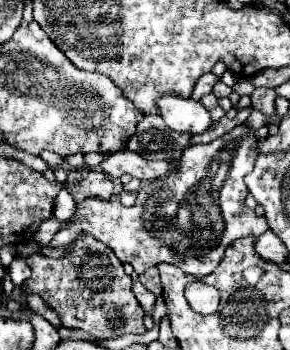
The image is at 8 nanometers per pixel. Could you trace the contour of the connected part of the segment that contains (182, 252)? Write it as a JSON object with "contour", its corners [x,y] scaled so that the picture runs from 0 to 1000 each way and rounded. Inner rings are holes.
{"contour":[[[814,360],[724,411],[641,423],[621,480],[497,526],[469,554],[462,589],[428,589],[407,566],[283,571],[262,583],[248,640],[207,651],[172,709],[241,697],[269,674],[324,674],[386,709],[421,749],[455,754],[469,783],[572,749],[621,760],[641,783],[676,794],[717,789],[766,743],[772,709],[807,686],[834,674],[897,674],[931,651],[917,617],[883,617],[876,600],[841,589],[841,566],[855,560],[841,503],[869,491],[890,446],[876,434],[876,400],[876,371]]]}

